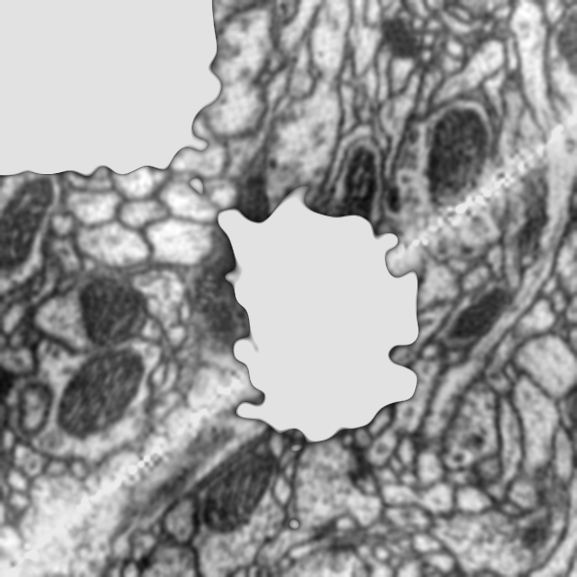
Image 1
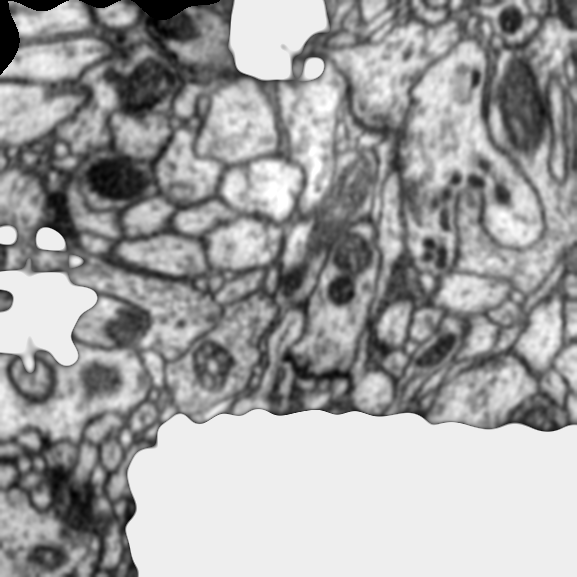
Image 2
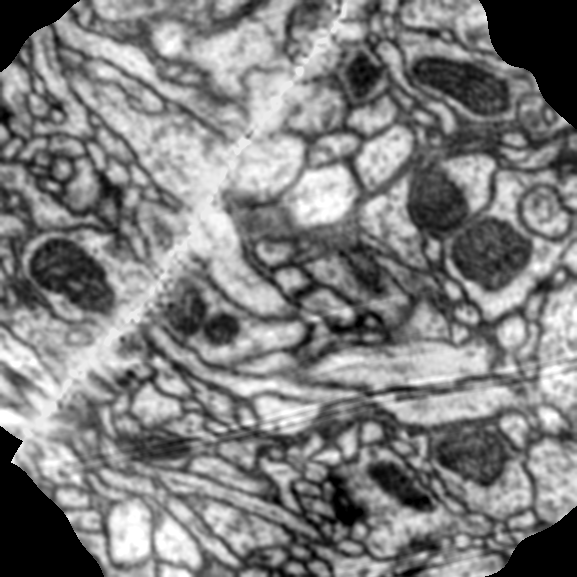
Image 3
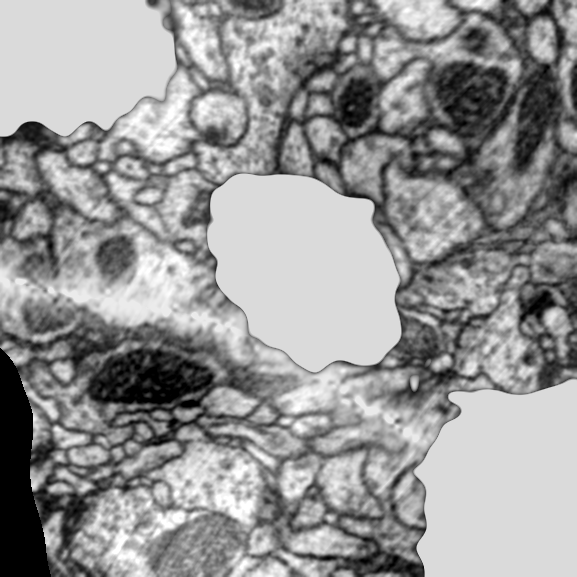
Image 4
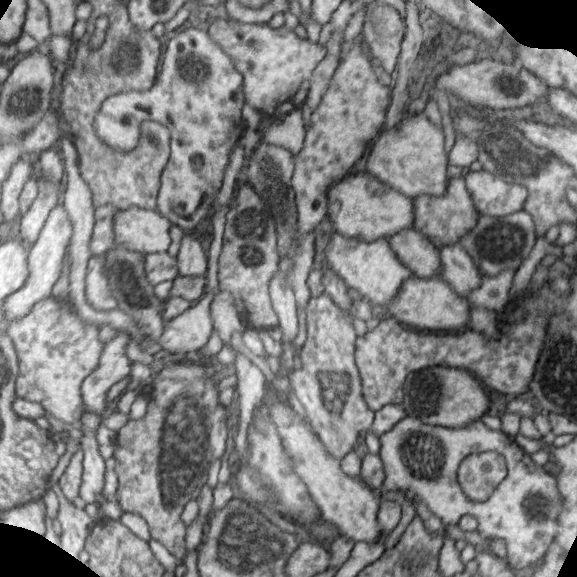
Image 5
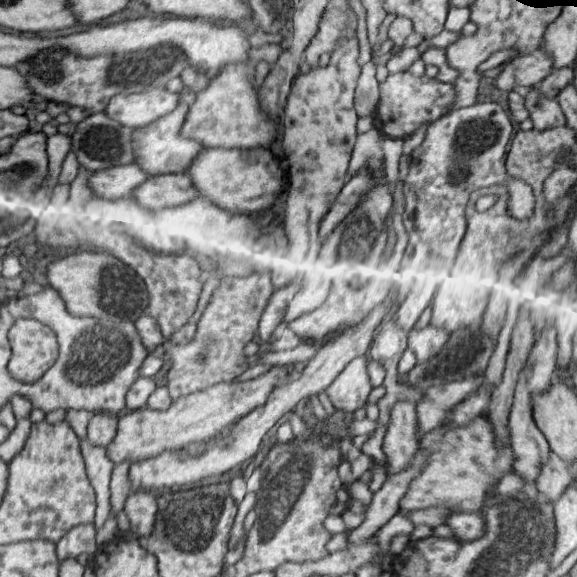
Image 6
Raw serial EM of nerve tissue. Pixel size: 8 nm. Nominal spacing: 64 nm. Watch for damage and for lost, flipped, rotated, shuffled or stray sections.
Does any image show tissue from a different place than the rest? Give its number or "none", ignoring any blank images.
none

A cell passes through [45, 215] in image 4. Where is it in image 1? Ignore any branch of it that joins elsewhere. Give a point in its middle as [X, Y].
[181, 519]

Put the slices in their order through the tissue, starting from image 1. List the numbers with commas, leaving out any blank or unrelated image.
1, 3, 6, 5, 2, 4

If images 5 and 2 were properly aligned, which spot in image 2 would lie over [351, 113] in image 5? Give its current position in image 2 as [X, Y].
[305, 104]

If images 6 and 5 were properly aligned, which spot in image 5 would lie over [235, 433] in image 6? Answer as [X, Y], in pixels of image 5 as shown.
[262, 442]

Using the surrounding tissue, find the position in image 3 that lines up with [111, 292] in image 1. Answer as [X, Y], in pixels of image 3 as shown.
[425, 184]

